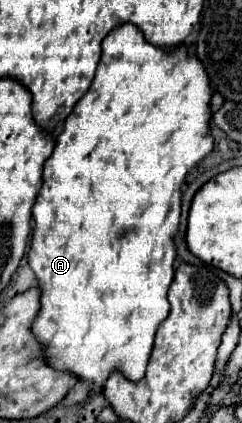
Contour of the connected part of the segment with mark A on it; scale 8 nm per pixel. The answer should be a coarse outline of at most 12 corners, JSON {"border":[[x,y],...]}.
{"border":[[124,23],[44,163],[46,363],[142,379],[180,187],[214,149],[188,47]]}

